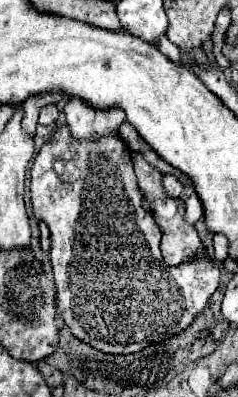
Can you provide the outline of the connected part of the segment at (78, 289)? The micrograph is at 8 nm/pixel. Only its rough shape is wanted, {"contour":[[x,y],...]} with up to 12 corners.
{"contour":[[56,128],[30,172],[56,308],[132,354],[220,284],[168,266],[118,134]]}

